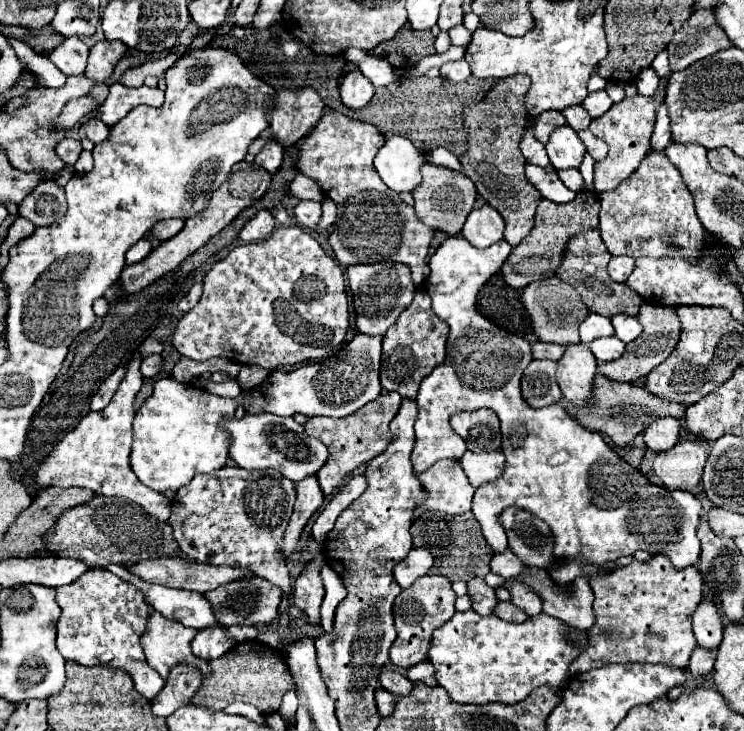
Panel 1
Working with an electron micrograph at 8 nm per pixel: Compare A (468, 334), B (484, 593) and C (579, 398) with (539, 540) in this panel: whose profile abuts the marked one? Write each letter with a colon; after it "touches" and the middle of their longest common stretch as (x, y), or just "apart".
A: touches (534, 516)
B: apart
C: apart

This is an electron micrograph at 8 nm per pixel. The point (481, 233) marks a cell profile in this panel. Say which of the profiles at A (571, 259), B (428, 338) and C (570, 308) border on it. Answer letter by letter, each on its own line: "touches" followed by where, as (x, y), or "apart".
A: apart
B: apart
C: apart

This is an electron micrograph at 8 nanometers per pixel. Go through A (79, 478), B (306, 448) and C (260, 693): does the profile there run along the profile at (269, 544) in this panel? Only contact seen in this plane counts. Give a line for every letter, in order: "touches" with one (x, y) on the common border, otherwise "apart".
A: touches (169, 510)
B: touches (266, 469)
C: apart

